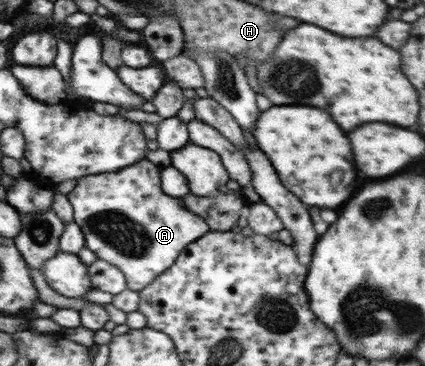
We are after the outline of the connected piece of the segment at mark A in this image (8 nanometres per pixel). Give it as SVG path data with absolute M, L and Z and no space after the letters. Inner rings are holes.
M146 158L125 167L124 170L105 174L88 175L78 179L76 187L67 195L74 209L74 221L85 233L86 248L90 248L100 259L119 266L124 272L130 290L140 292L157 275L168 269L178 254L202 235L210 232L209 224L184 209L182 199L162 193L160 189L161 169Z

